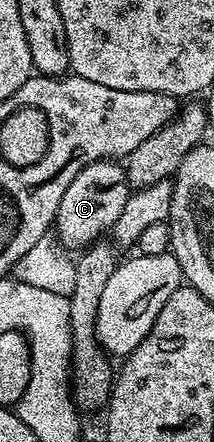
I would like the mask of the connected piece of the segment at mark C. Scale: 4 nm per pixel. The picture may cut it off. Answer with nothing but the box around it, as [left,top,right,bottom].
[54,159,130,253]

